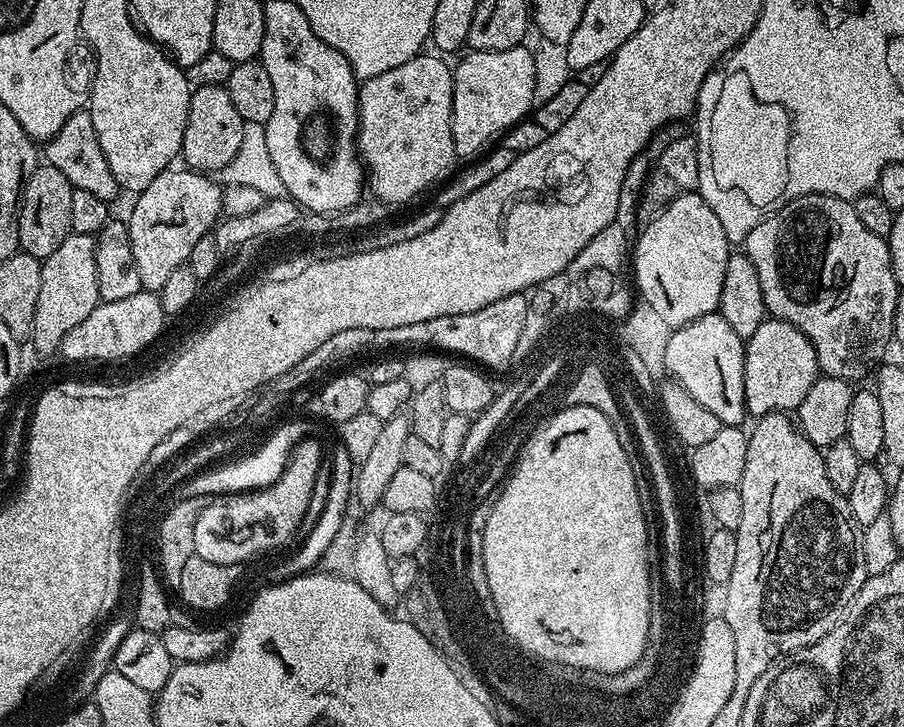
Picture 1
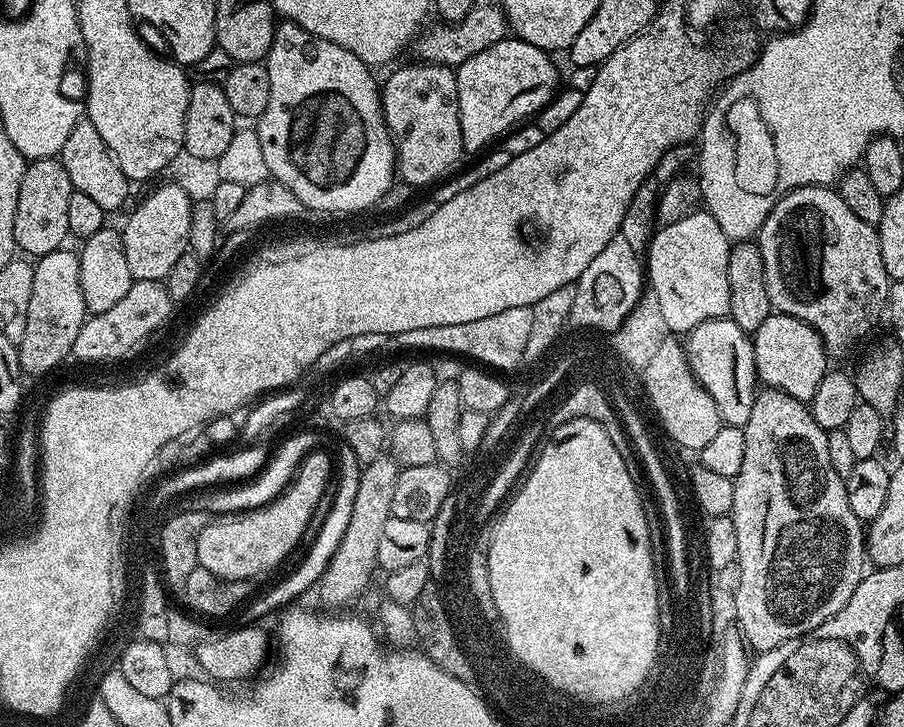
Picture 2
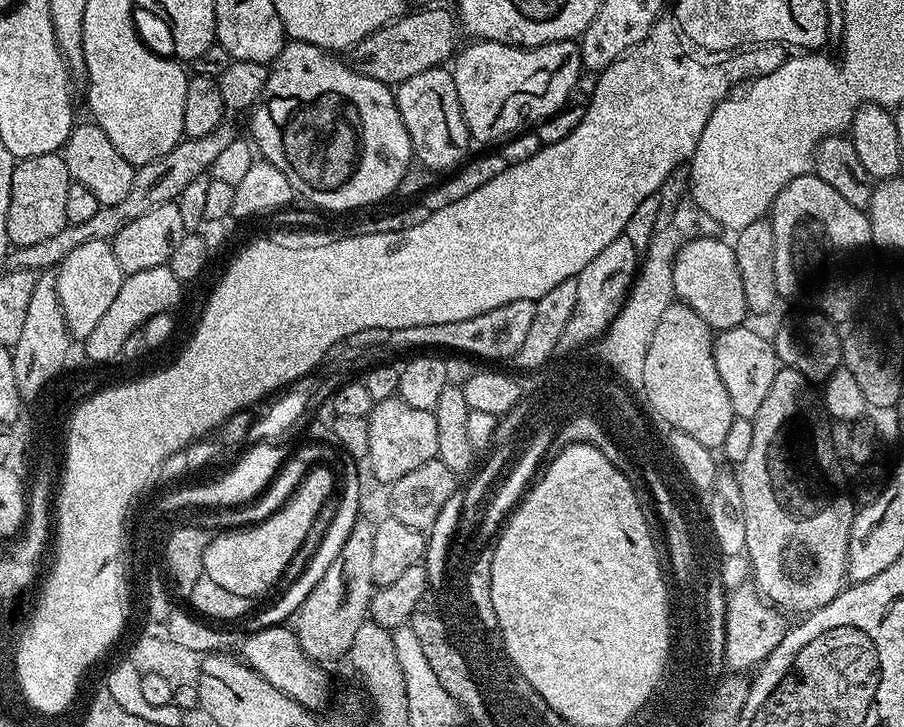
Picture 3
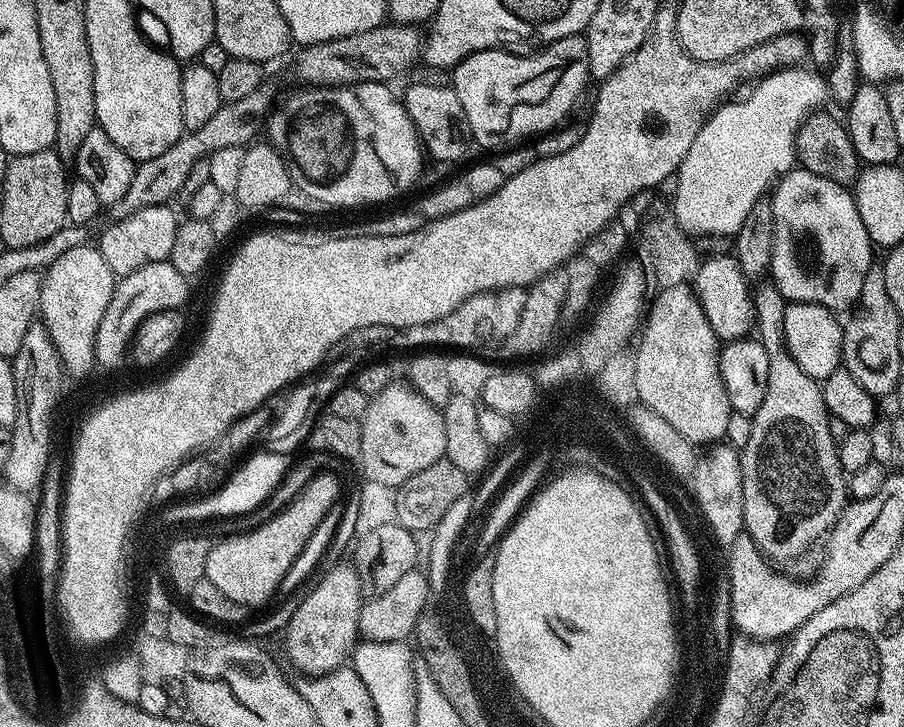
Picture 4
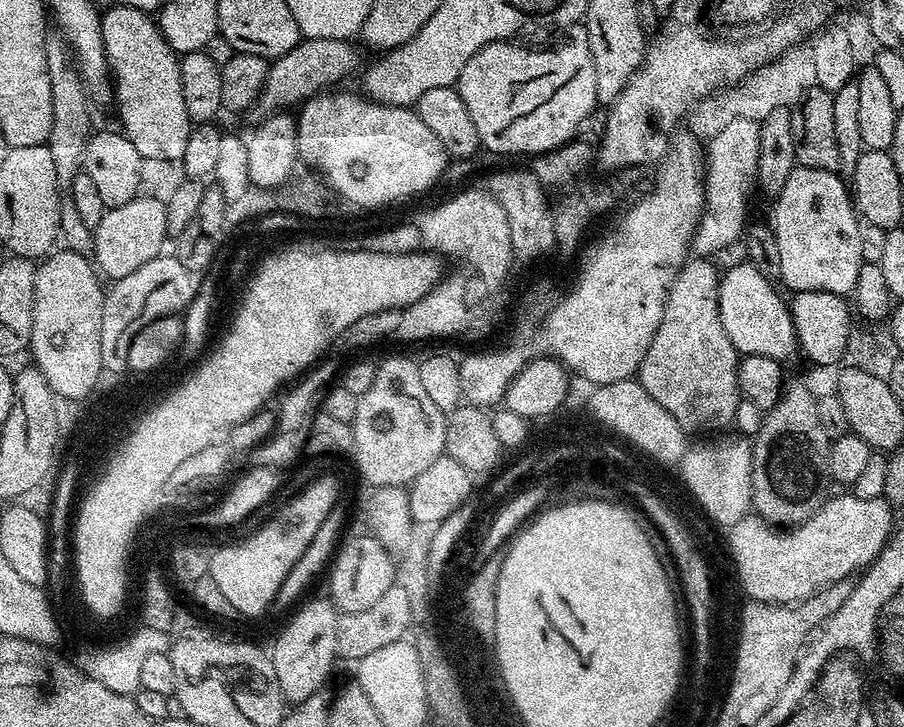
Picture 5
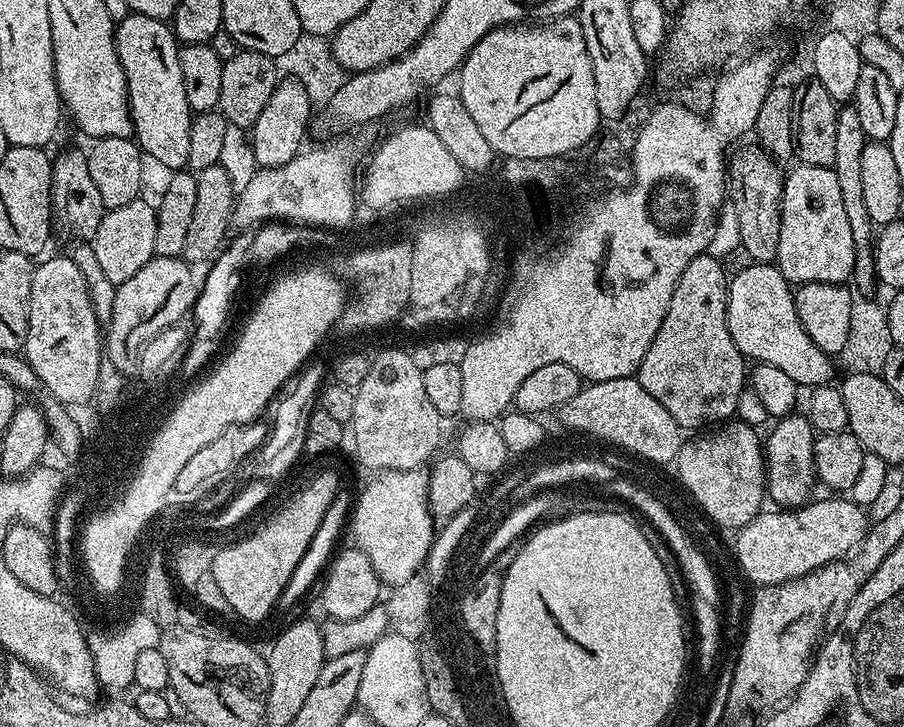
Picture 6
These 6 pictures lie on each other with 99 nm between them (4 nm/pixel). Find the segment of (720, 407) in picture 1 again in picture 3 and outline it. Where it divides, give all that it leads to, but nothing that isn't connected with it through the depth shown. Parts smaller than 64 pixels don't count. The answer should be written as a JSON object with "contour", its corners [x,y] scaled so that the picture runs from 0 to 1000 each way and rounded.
{"contour":[[[827,450],[805,451],[788,469],[788,491],[794,520],[808,545],[811,568],[820,578],[831,578],[838,569],[838,558],[843,558],[847,536],[852,536],[852,525],[856,525],[856,514],[861,510],[855,469]]]}

